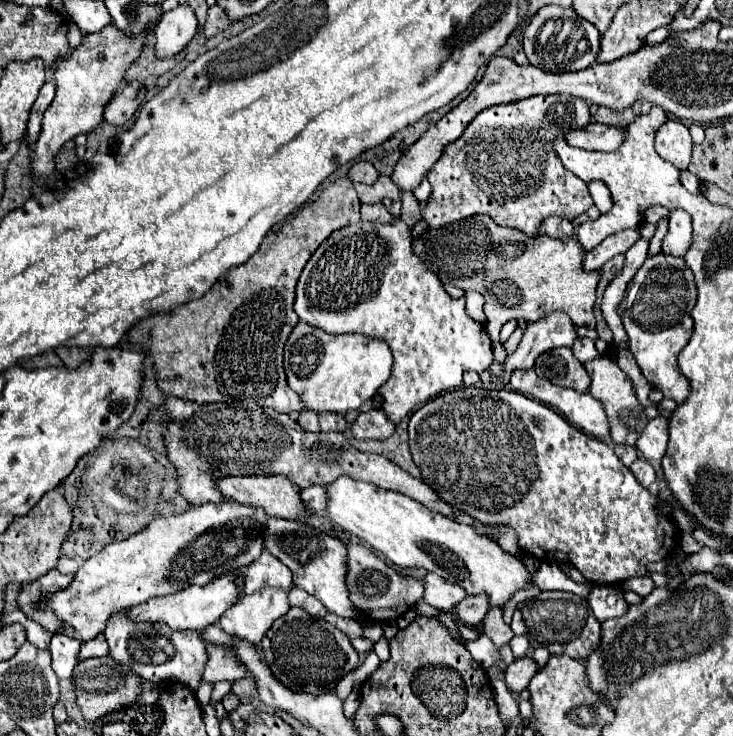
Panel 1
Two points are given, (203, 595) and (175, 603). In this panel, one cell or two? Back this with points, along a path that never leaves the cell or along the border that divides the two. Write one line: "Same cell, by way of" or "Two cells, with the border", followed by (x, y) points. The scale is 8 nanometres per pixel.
Same cell, by way of (189, 600)

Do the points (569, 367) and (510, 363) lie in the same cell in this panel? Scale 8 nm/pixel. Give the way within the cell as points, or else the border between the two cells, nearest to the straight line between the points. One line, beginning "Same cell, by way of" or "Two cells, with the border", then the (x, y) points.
Two cells, with the border (533, 369), (533, 366), (535, 365), (535, 360), (537, 360), (537, 358), (541, 354), (544, 354), (545, 352), (552, 350), (553, 348), (571, 347)

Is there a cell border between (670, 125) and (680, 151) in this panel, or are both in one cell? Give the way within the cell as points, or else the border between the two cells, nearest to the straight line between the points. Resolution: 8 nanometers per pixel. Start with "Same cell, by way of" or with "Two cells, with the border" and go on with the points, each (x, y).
Same cell, by way of (678, 138)

